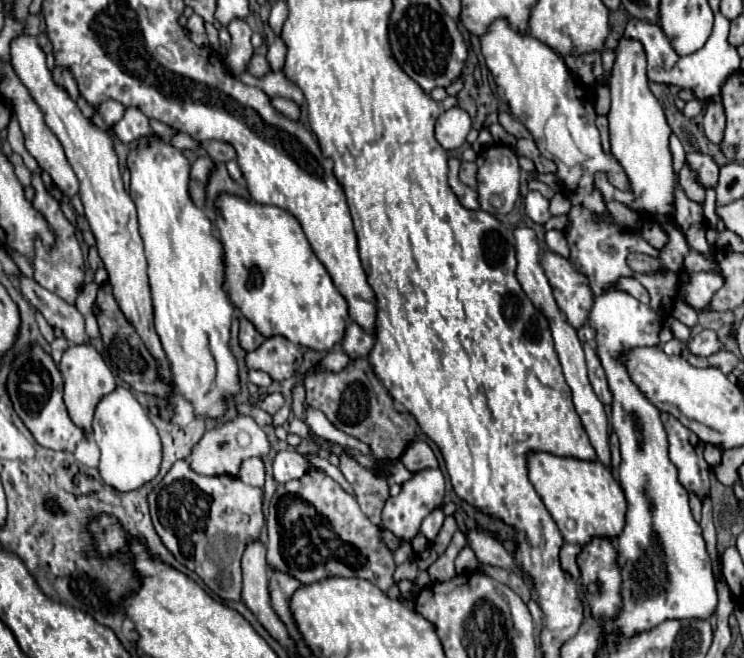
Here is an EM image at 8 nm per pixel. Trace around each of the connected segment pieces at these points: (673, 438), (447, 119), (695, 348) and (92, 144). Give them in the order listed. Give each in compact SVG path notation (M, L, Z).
M662 413L662 423L668 433L670 461L678 467L680 483L698 497L706 495L710 489L710 465L702 457L704 443L668 413Z
M452 107L446 113L442 113L436 121L436 139L446 151L458 149L470 131L470 117L464 109Z
M704 329L702 333L698 333L684 347L686 353L692 353L696 357L710 357L718 349L722 349L722 343L718 341L718 335L714 331L710 331L710 329Z
M22 29L18 35L12 37L10 63L18 79L24 83L24 87L32 95L32 99L40 105L46 125L62 143L66 159L80 181L80 199L84 203L84 213L96 237L98 255L110 275L108 281L112 285L114 297L118 299L118 305L122 307L122 313L126 315L126 319L130 319L130 323L134 323L134 329L138 331L140 339L146 343L146 347L150 347L150 353L158 359L158 363L162 363L162 375L166 375L166 379L172 379L166 355L162 351L160 339L152 323L152 301L150 301L150 287L148 287L148 277L146 277L144 247L142 247L142 237L138 231L136 207L122 185L118 157L112 147L112 139L108 137L104 129L94 127L92 121L86 119L82 111L78 109L78 105L70 99L66 89L54 81L52 71L46 65L46 53L42 51L34 35L28 35Z

